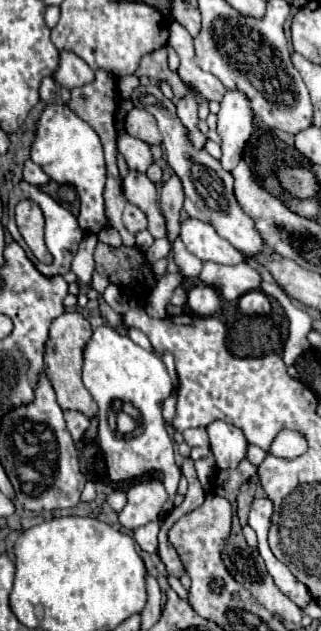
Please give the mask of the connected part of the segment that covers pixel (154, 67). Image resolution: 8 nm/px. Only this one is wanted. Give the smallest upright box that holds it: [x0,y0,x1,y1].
[135,47,189,99]

